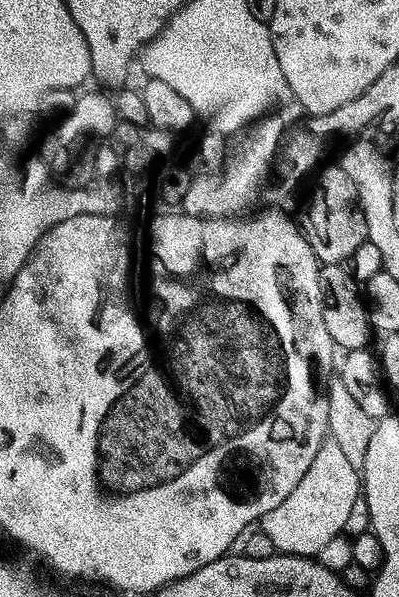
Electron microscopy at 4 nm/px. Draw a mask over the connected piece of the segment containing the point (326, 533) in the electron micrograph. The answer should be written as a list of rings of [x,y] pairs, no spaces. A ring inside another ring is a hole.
[[[327,440],[319,452],[315,452],[311,468],[303,472],[303,480],[295,484],[295,492],[291,492],[279,508],[271,508],[271,512],[265,514],[259,523],[259,530],[271,540],[274,551],[302,556],[320,555],[323,544],[328,544],[344,531],[341,529],[348,524],[357,502],[359,506],[362,490],[358,467],[343,456],[339,444]]]

